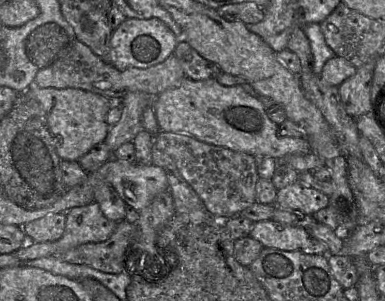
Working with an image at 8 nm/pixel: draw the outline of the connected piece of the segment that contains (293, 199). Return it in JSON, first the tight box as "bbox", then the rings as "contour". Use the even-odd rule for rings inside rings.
{"bbox":[275,182,329,216],"contour":[[[296,182],[277,190],[275,205],[313,216],[317,211],[327,207],[329,200],[328,195]]]}

